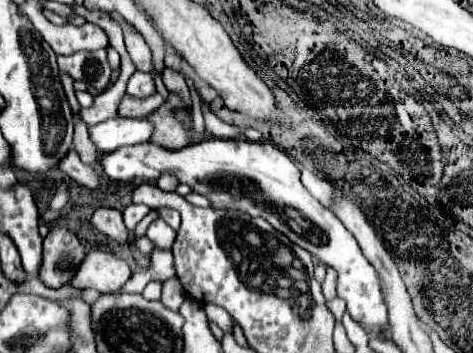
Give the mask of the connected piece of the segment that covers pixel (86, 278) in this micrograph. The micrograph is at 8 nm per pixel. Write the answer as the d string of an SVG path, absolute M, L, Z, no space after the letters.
M88 249L82 267L78 267L70 285L80 289L96 289L100 293L116 293L128 279L130 267L118 255L104 249Z

